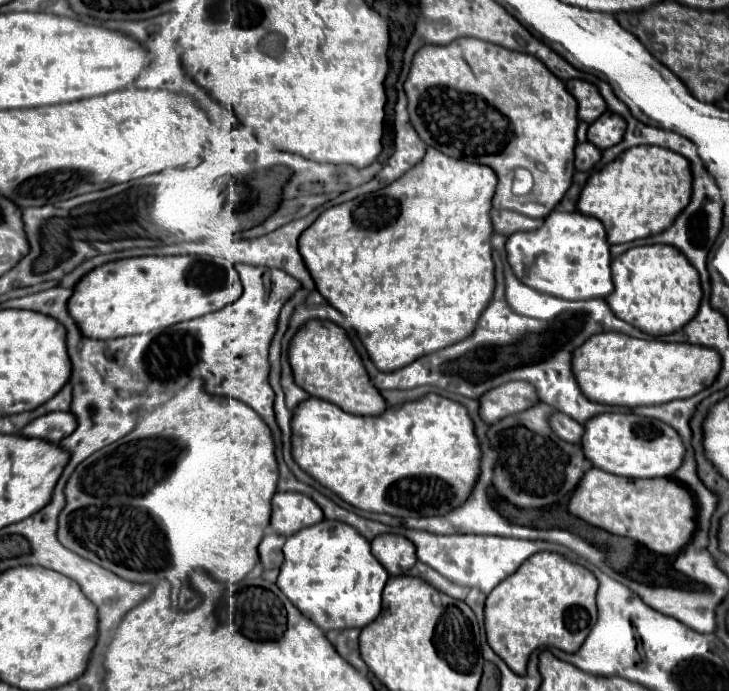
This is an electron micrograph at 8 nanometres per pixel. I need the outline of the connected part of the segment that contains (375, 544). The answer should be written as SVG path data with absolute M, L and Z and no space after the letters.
M392 533L378 535L376 539L372 539L372 553L390 577L406 575L418 561L414 543L402 535Z

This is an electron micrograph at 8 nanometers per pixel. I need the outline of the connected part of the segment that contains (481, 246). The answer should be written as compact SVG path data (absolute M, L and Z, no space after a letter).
M428 147L424 159L406 175L366 197L328 207L300 235L300 255L318 293L356 329L368 357L380 371L396 371L430 351L458 343L474 331L494 291L488 211L496 183L490 167L458 161Z

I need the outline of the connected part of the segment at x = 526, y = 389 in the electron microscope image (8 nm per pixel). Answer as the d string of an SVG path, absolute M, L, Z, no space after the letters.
M508 381L500 387L486 391L478 401L480 401L482 421L492 425L508 415L526 411L526 407L538 403L538 395L534 387L526 381Z

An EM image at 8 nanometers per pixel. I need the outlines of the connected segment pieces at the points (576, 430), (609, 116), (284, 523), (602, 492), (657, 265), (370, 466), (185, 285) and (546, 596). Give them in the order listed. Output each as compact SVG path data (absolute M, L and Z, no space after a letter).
M552 413L548 421L550 421L550 429L552 429L560 439L566 439L566 441L572 441L572 443L580 443L582 425L578 425L574 419L570 419L570 417L564 415L564 413Z
M606 111L588 127L588 141L604 151L620 143L624 129L626 129L626 121L620 115Z
M276 493L272 497L270 527L278 535L288 537L322 519L322 509L302 493Z
M594 467L580 479L578 487L574 489L572 499L568 503L568 511L572 515L576 515L578 519L584 519L586 523L590 523L594 527L600 527L608 533L630 537L630 539L642 543L644 547L648 547L650 551L660 553L660 555L678 553L690 541L690 535L694 531L694 519L696 519L692 493L682 483L678 483L670 477L644 479L644 481L642 479L628 479L628 477L618 477L618 475L612 475L612 473L604 473L602 469L594 469Z
M670 245L632 247L612 261L614 291L606 297L612 313L652 337L670 335L690 321L702 299L698 271Z
M438 393L392 405L376 417L352 415L334 403L308 397L292 413L292 457L302 471L346 503L394 517L432 517L452 511L468 499L480 473L480 447L468 411Z
M182 255L182 257L132 257L110 261L86 273L68 299L70 317L82 335L90 339L118 339L150 333L182 321L224 309L242 295L234 265L226 259Z
M544 551L544 553L532 555L530 559L522 563L522 567L518 567L514 575L506 577L486 597L484 627L486 627L488 645L498 657L502 657L502 661L516 675L526 673L528 655L538 647L556 647L566 653L576 653L578 647L584 643L586 635L590 633L592 625L596 623L596 599L594 599L596 589L598 589L598 581L586 567L574 565L558 553Z

